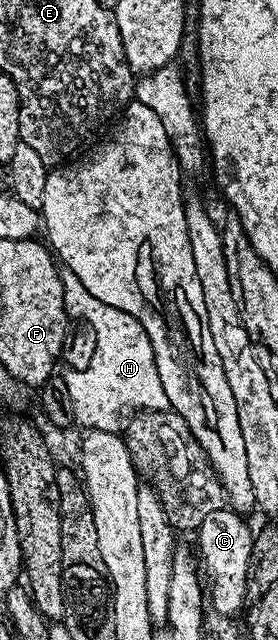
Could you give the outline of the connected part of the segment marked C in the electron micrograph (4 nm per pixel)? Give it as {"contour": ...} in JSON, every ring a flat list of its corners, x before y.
{"contour":[[224,508,217,512,209,512,203,523,199,525,197,537,197,554,201,559,202,569,211,577,209,584,209,606,219,614,235,614,247,602,246,572,249,569,253,530,246,526,244,515]]}

